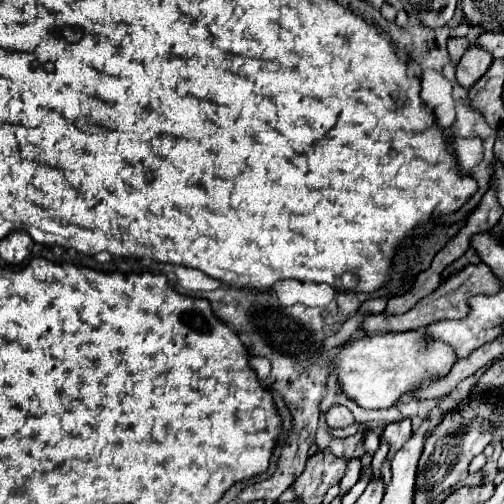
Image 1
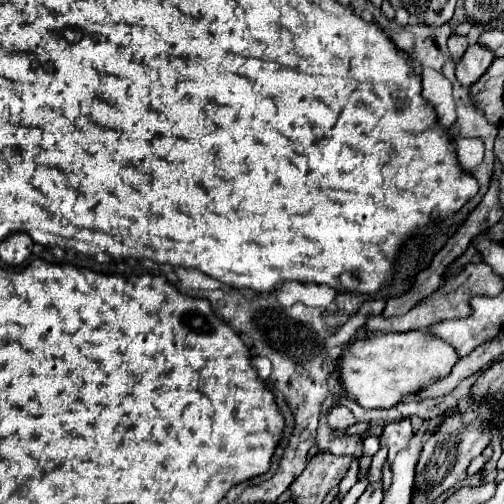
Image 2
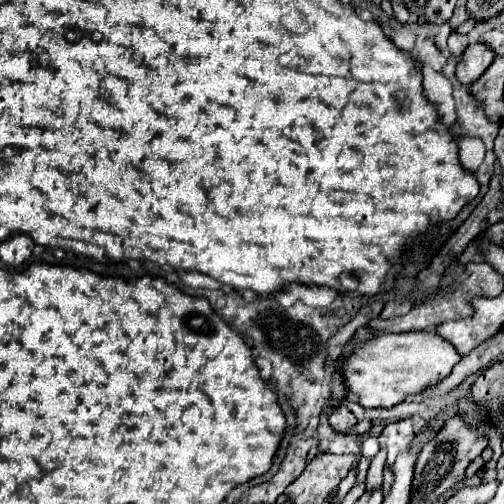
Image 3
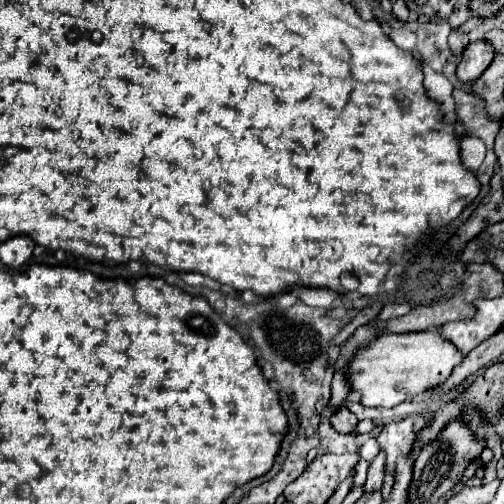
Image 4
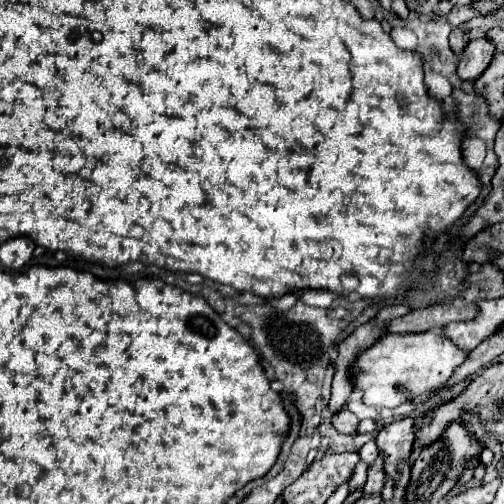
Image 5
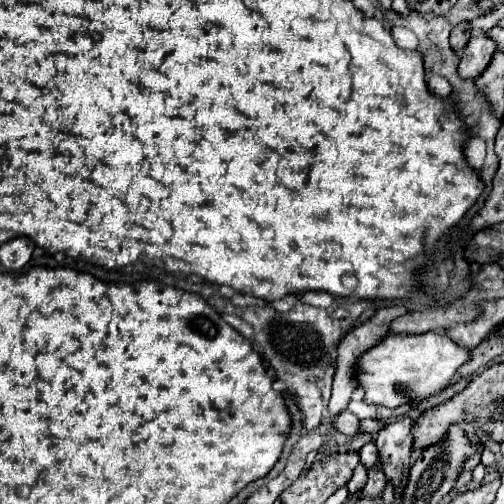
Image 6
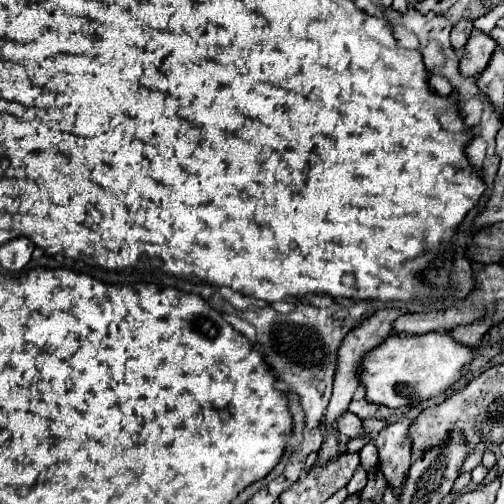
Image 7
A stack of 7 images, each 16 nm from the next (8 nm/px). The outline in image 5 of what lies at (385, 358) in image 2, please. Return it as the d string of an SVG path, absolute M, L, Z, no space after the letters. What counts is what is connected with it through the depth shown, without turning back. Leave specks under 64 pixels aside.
M428 330L424 334L384 334L384 340L378 340L356 358L352 380L356 388L364 390L364 404L396 408L408 400L438 394L466 358L468 352L458 348L450 338L438 334L438 330Z

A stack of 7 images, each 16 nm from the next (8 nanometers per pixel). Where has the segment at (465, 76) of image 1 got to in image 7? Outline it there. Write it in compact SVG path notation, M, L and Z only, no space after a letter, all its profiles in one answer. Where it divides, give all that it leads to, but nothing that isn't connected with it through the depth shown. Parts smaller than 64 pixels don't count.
M484 32L472 34L460 56L460 74L476 76L478 72L482 72L490 60L494 48L496 48L496 42L492 40L492 36L484 34Z

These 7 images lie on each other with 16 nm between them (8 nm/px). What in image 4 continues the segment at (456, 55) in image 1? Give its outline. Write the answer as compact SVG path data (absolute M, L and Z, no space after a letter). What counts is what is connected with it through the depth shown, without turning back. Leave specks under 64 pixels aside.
M454 28L454 30L452 30L450 40L448 40L450 50L452 50L456 56L460 56L460 54L462 54L462 50L466 48L466 44L468 44L468 42L470 42L470 40L468 40L468 36L466 36L464 32L460 32L458 28Z

